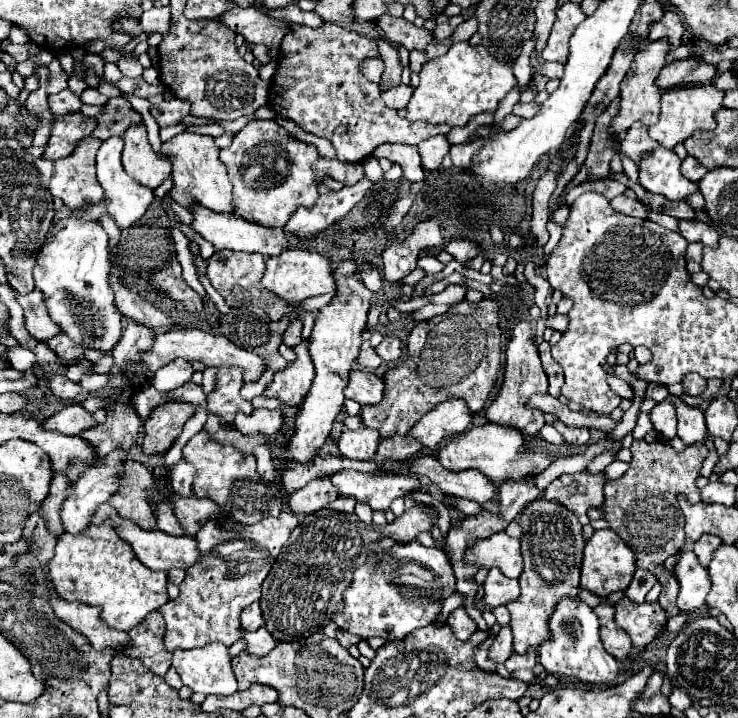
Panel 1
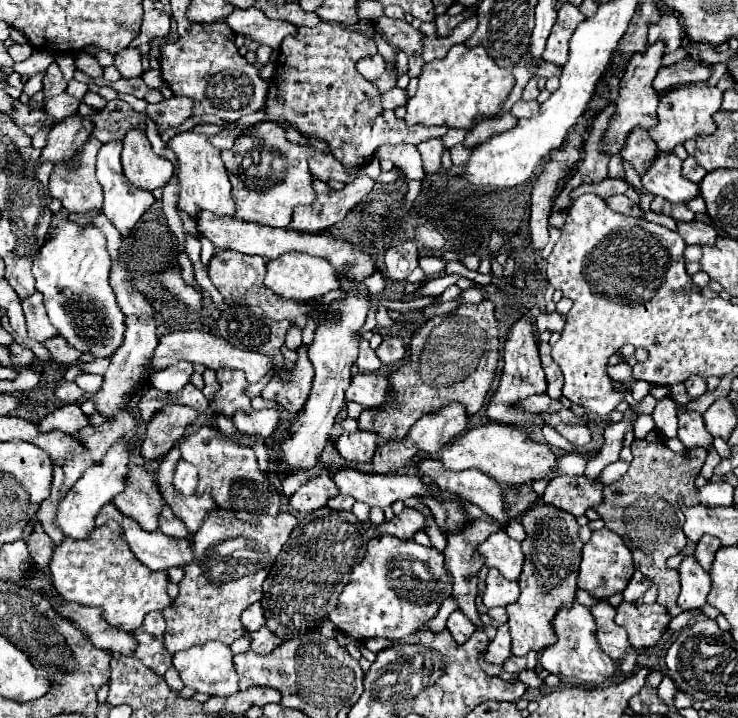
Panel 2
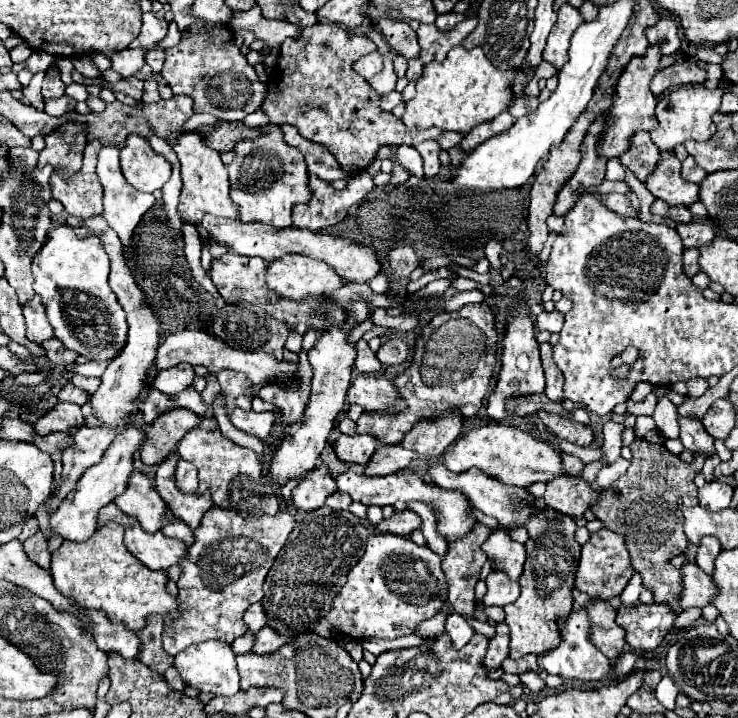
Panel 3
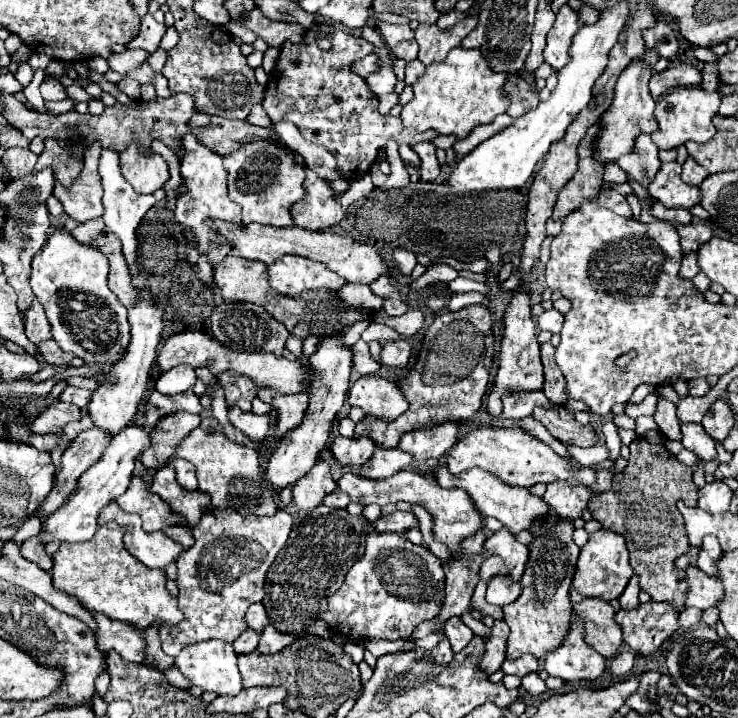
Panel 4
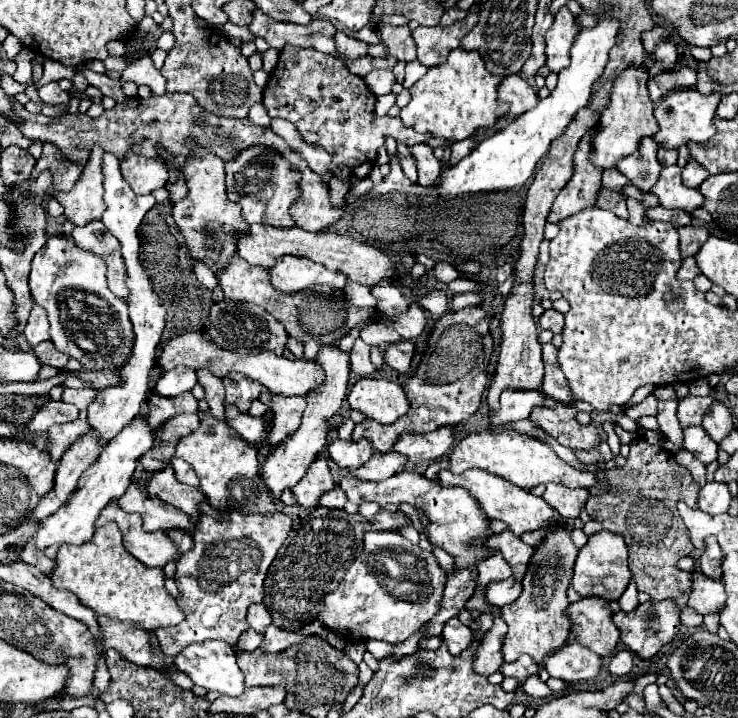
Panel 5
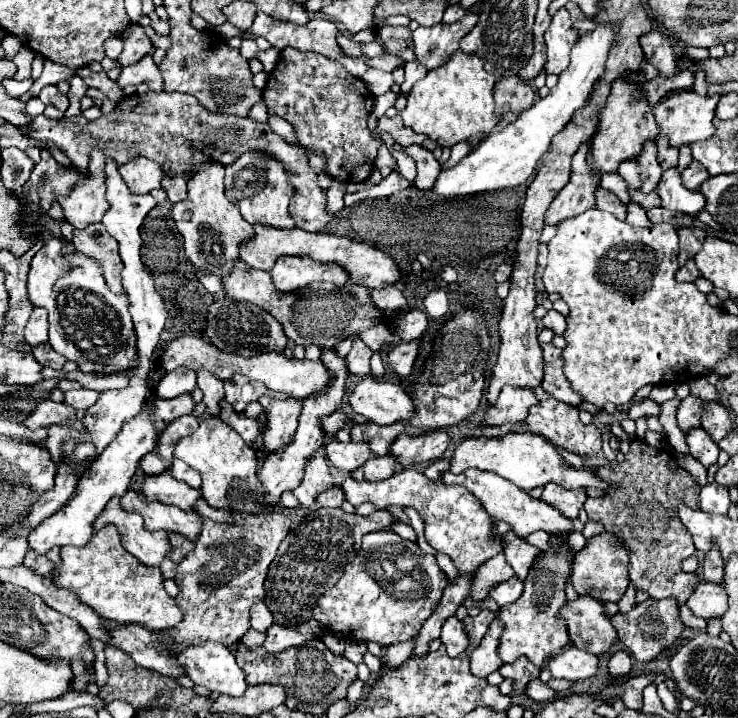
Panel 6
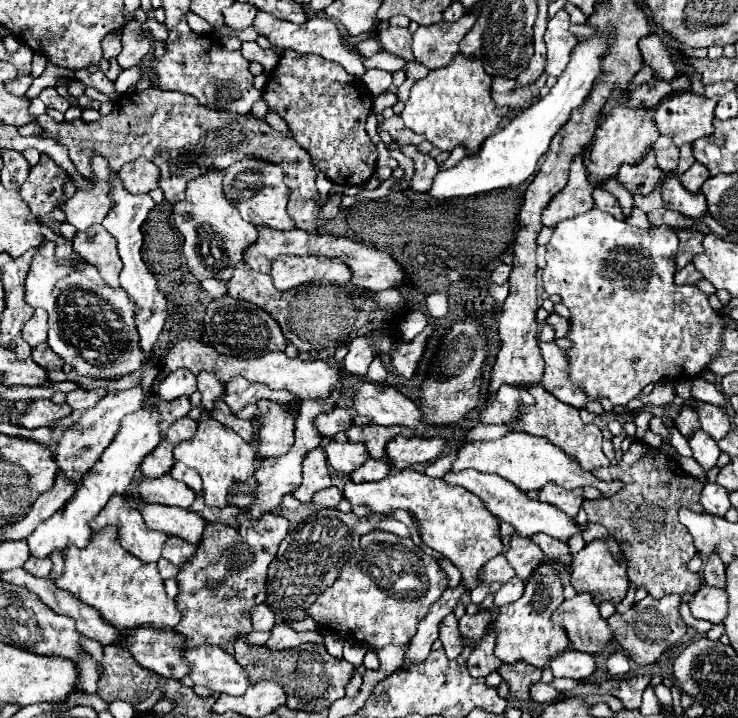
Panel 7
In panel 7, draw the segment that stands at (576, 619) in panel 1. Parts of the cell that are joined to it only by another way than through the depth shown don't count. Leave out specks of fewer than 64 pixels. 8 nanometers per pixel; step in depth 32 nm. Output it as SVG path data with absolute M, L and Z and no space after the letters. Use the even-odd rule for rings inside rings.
M568 648L550 660L550 670L554 678L586 680L596 672L596 658L592 654Z

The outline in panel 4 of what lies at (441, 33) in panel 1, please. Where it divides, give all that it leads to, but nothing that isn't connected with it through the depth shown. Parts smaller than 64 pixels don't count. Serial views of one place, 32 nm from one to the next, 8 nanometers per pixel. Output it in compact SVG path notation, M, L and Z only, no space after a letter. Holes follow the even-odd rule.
M450 10L450 12L446 12L446 14L442 14L440 18L438 18L438 22L436 22L436 26L438 28L450 28L454 22L460 22L464 18L464 12L456 12L456 10Z

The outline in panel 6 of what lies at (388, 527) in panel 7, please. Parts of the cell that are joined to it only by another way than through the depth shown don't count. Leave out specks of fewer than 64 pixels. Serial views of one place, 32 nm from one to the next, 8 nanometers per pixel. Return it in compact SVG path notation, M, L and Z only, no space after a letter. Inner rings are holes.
M392 524L390 530L396 532L398 536L402 536L402 538L410 540L410 542L416 542L416 532L414 532L414 528L410 524Z

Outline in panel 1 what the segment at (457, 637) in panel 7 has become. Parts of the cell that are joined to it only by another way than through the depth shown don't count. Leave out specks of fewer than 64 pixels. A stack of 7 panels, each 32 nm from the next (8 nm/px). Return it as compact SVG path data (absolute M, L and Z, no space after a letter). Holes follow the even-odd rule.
M462 606L456 608L454 612L450 612L450 616L448 616L446 622L452 626L454 634L456 634L460 640L468 640L468 638L478 630L476 622L468 616L466 608L462 608Z

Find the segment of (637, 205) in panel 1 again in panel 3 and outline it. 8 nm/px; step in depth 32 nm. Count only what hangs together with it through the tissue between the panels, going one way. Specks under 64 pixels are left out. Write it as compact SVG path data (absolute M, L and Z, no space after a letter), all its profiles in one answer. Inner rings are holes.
M606 194L606 196L600 196L600 200L602 200L602 204L606 204L616 214L638 216L638 212L632 208L632 204L628 202L628 198L624 194Z

